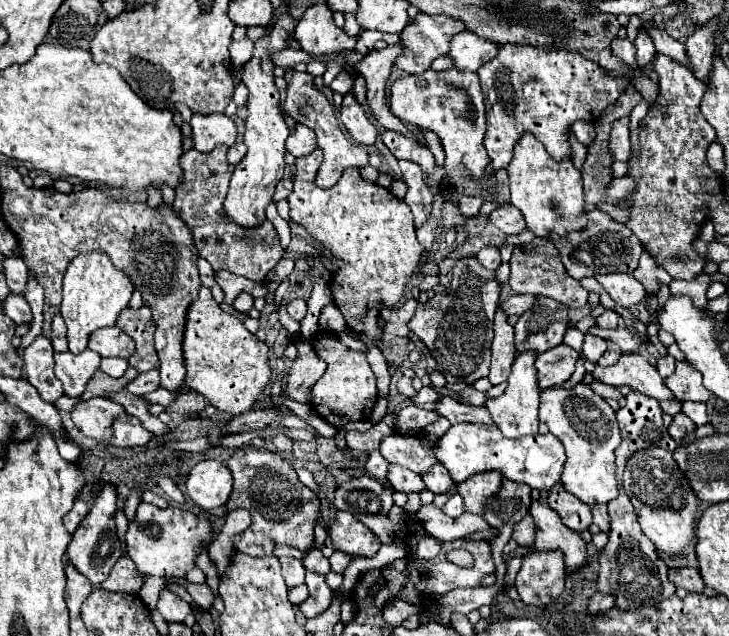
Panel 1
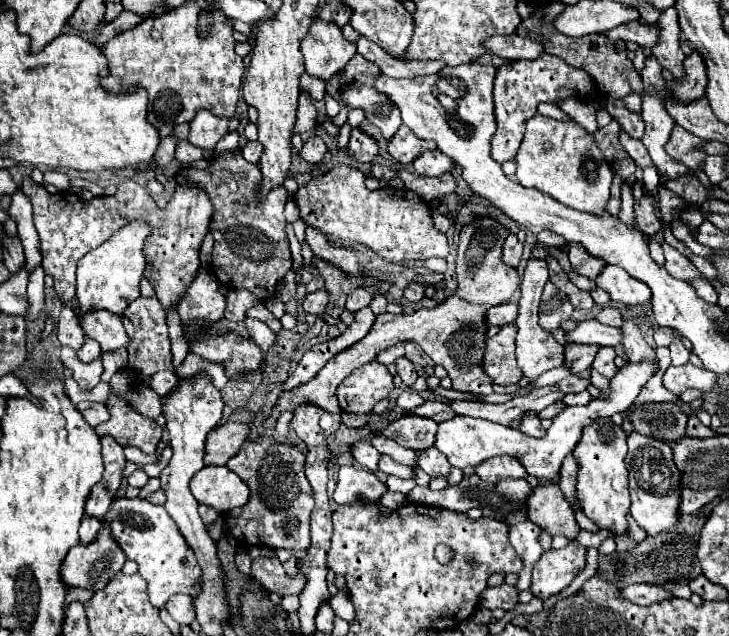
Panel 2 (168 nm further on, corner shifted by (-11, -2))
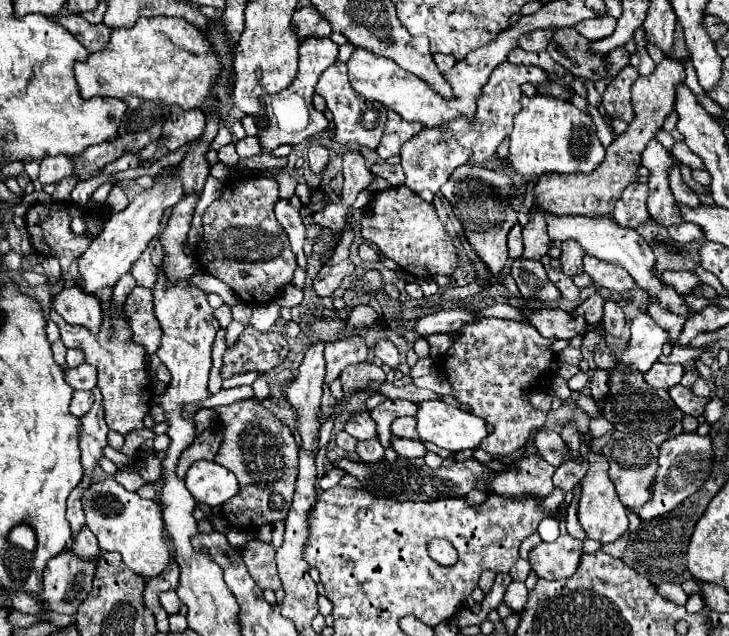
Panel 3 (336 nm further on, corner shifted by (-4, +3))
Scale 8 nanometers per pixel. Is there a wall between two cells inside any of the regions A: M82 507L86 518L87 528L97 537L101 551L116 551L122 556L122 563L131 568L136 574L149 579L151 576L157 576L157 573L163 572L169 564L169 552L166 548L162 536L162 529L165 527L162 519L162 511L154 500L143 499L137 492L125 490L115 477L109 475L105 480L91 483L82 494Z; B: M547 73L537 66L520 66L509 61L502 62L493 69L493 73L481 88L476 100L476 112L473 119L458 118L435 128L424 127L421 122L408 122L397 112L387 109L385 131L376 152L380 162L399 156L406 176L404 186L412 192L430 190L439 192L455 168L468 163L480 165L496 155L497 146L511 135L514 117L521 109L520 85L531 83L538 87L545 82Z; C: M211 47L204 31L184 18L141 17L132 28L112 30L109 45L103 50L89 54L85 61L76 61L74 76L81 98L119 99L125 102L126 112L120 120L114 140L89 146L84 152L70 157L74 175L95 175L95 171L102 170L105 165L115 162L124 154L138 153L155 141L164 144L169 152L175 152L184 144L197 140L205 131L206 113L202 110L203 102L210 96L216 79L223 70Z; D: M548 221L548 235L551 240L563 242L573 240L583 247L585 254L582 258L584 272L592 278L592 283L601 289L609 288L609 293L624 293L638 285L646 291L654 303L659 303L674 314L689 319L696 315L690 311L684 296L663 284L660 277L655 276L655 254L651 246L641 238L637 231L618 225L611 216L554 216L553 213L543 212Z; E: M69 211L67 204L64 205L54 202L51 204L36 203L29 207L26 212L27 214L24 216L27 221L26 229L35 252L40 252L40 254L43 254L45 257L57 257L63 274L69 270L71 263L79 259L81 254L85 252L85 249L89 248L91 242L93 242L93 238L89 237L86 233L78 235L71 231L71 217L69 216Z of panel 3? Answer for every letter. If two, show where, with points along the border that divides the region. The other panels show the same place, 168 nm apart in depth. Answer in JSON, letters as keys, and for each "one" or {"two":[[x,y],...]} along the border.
{"A":"one","B":{"two":[[423,127],[400,147],[398,155]]},"C":{"two":[[201,108],[187,109],[174,104],[162,124],[159,141]]},"D":{"two":[[585,253],[591,253],[600,259],[620,265],[636,284]]},"E":"one"}

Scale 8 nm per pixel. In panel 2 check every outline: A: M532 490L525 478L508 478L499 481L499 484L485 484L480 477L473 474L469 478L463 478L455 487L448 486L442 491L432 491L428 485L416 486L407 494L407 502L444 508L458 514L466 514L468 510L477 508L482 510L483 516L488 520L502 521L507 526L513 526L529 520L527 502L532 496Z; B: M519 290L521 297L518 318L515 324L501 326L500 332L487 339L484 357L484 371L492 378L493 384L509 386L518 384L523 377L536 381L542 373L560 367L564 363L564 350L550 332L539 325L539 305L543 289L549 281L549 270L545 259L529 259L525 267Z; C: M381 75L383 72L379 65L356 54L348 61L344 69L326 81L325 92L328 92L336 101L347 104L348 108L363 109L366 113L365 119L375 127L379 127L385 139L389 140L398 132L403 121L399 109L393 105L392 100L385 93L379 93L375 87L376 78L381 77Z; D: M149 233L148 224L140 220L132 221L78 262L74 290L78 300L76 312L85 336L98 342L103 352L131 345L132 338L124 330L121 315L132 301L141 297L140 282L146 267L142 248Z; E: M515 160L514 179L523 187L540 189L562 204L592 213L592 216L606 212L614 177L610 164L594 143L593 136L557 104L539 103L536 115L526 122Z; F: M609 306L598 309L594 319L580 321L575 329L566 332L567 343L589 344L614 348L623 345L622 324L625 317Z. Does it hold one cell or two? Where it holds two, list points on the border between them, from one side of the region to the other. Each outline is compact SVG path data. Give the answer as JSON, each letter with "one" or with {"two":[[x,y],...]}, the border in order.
{"A":"one","B":{"two":[[515,323],[514,356],[516,367],[520,371],[521,376]]},"C":"one","D":{"two":[[78,316],[101,310],[120,316]]},"E":{"two":[[537,112],[556,120],[571,120]]},"F":{"two":[[594,318],[603,324],[620,328]]}}

